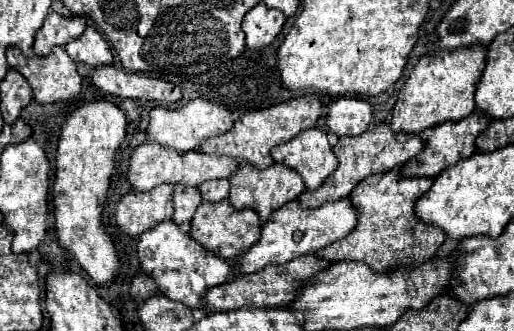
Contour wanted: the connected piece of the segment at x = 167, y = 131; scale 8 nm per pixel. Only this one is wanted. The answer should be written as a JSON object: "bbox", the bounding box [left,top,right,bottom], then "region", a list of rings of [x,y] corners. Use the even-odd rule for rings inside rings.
{"bbox":[147,99,233,151],"region":[[[193,99],[183,107],[153,107],[149,111],[149,125],[147,125],[147,139],[157,141],[163,147],[191,151],[197,149],[205,137],[215,137],[229,131],[233,125],[229,109],[211,103],[207,99]]]}

